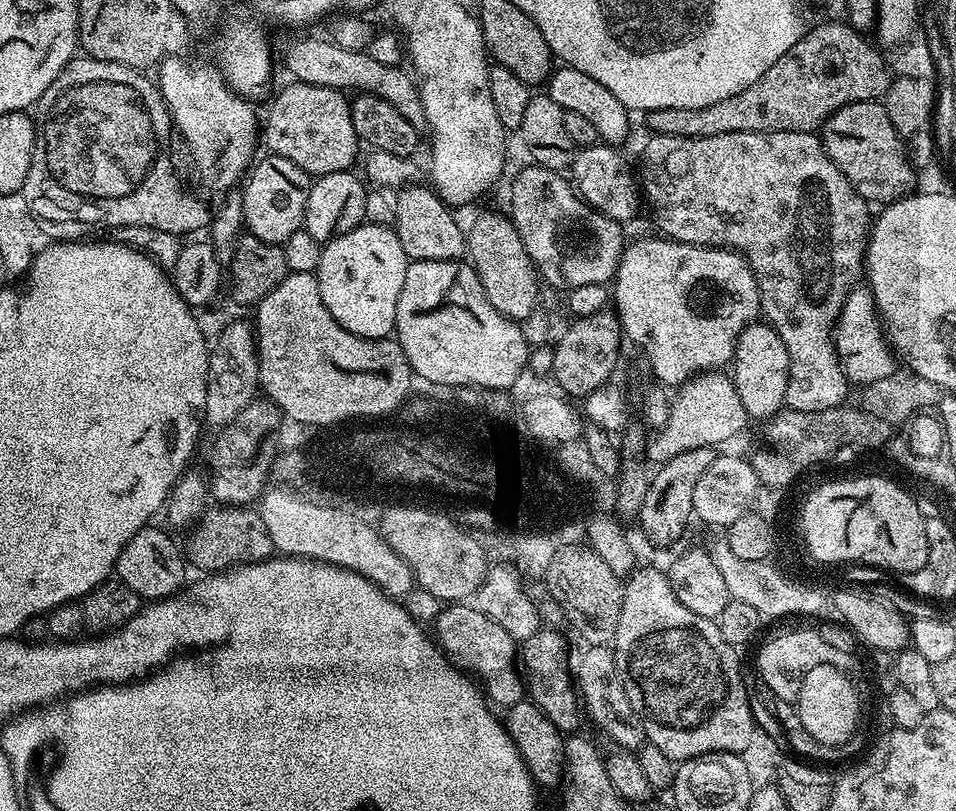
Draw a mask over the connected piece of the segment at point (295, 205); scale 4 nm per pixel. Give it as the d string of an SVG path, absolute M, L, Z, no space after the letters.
M272 156L267 159L260 165L257 163L243 181L244 224L247 231L253 236L262 238L262 242L282 246L286 238L290 238L290 234L303 229L304 211L308 198L305 189L303 187L300 189L296 183L300 179L305 179L306 174L294 162L281 156Z

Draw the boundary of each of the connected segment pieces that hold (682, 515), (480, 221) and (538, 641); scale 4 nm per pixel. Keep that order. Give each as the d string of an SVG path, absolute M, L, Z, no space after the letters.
M705 447L686 450L670 458L659 469L657 476L651 477L648 493L640 507L638 524L644 527L648 536L656 540L676 540L684 532L688 519L693 519L692 499L694 498L694 486L698 486L698 478L706 474L706 470L716 460L718 455L715 447Z
M484 212L472 225L466 228L466 254L476 272L480 275L482 290L498 310L508 320L523 322L535 312L540 300L542 277L536 271L536 263L526 254L526 246L512 225L511 219L500 212Z
M541 630L522 641L522 672L526 677L526 692L532 703L540 707L550 722L554 722L559 732L572 734L579 729L576 727L580 724L580 716L576 713L578 692L574 687L573 673L572 676L568 673L568 644L552 632L555 631Z

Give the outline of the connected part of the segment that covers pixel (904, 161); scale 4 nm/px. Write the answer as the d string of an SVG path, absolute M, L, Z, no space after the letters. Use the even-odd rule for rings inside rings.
M867 100L842 106L822 129L826 154L846 174L850 186L863 200L891 202L907 196L916 184L917 169L914 167L905 141L896 133L886 114L883 103Z

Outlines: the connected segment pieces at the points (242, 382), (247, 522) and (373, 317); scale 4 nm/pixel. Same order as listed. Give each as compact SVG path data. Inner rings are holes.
M232 322L209 351L207 401L202 413L205 423L227 427L235 423L240 412L257 397L259 385L260 362L253 327L249 323Z
M248 506L209 507L198 518L191 532L187 544L184 544L185 557L191 567L194 565L208 574L227 571L242 564L257 564L258 561L271 559L275 553L273 539L270 538L261 513Z
M365 222L323 245L322 258L314 275L320 282L326 310L334 314L343 328L362 338L383 340L396 331L398 298L402 294L402 282L406 282L409 263L395 230Z

